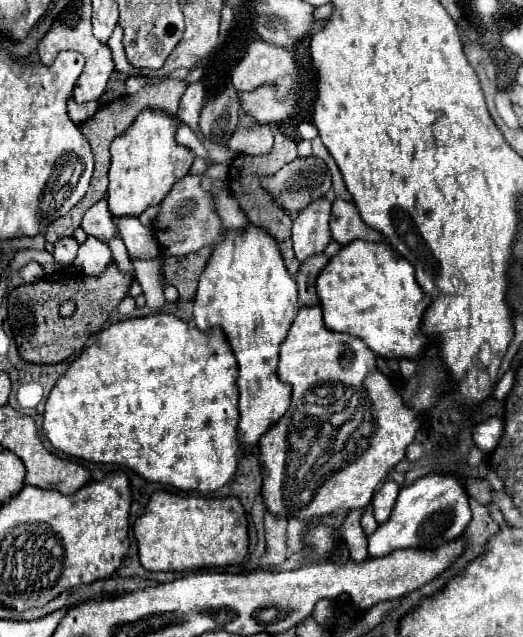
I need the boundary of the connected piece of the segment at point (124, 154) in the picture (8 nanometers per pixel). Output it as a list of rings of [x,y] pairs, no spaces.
[[[142,113],[138,121],[110,145],[110,173],[108,173],[108,209],[114,217],[138,217],[146,207],[158,205],[172,185],[188,175],[194,155],[188,149],[182,149],[174,141],[174,125],[178,121],[170,121],[170,117],[162,117],[162,113]]]

